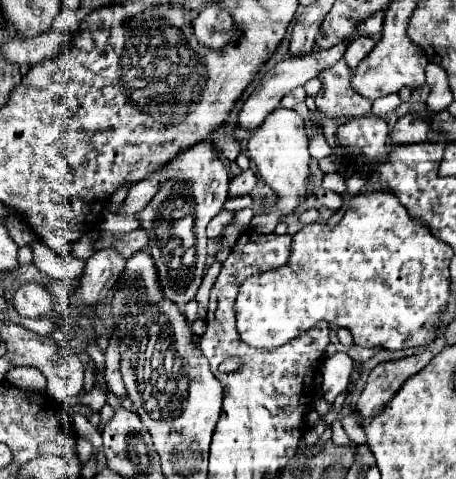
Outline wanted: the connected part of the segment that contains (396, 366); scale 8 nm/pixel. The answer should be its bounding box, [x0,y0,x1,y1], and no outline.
[355,350,433,420]

